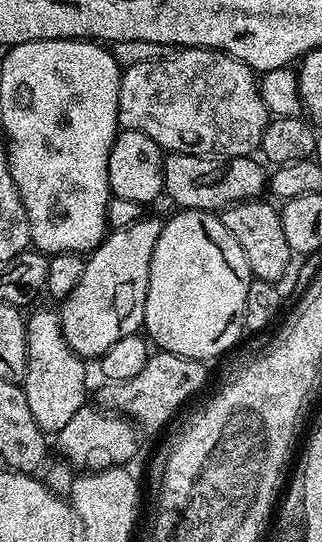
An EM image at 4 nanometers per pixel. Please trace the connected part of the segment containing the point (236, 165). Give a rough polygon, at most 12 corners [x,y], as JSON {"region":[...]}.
{"region":[[238,155],[204,179],[205,156],[164,156],[164,195],[219,212],[263,196],[259,158]]}

